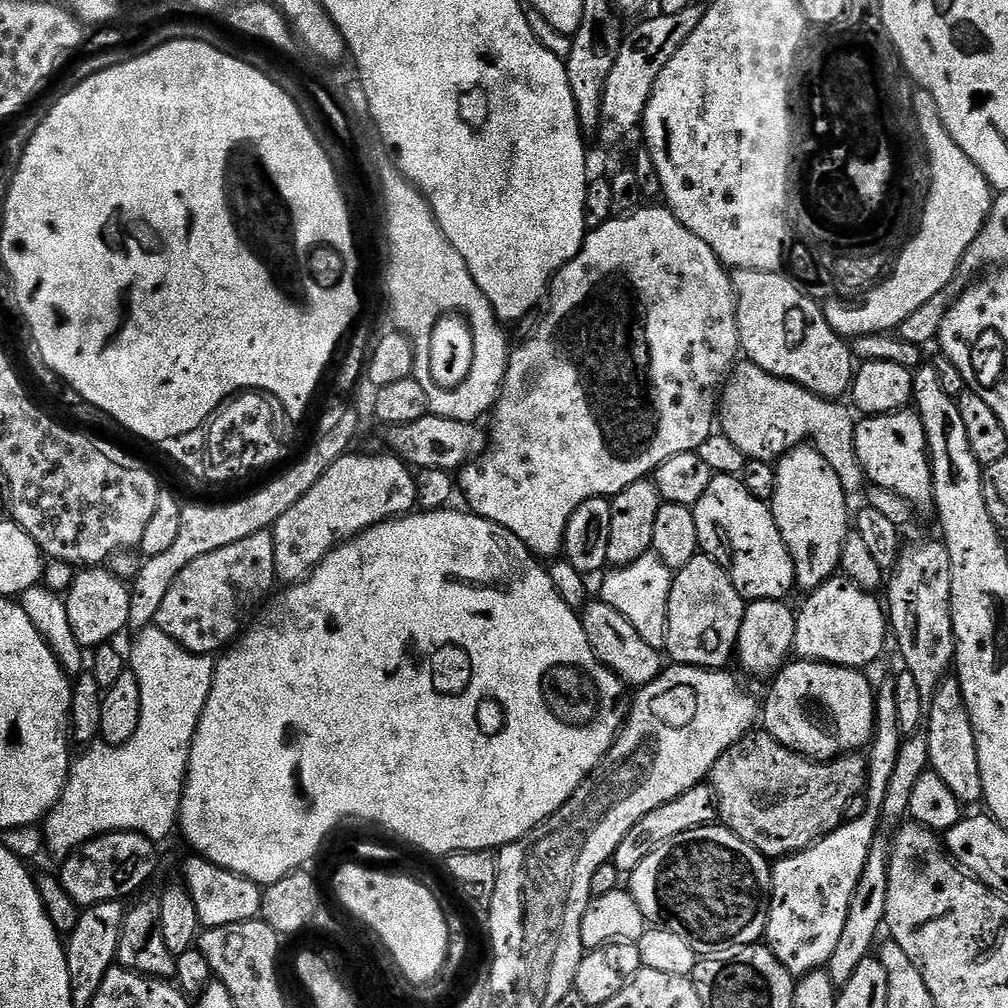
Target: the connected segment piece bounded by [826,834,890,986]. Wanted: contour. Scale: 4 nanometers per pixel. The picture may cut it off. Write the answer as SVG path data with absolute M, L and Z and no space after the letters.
M884 834L877 835L872 844L870 854L866 858L866 870L862 870L862 878L858 882L858 890L854 890L854 898L850 900L850 914L846 918L846 927L842 930L842 938L838 940L838 950L830 958L826 971L837 986L850 982L855 970L862 963L862 958L873 955L877 947L876 935L885 927L886 894L890 894L890 878L888 877L888 858L890 840Z

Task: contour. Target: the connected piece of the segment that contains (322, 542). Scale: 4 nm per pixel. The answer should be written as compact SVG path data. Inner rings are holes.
M355 456L338 458L313 488L271 529L274 538L274 570L281 585L306 579L336 548L376 524L409 515L417 507L416 478L399 456Z

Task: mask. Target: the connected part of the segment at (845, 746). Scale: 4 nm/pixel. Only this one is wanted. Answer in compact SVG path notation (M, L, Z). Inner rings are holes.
M793 659L793 664L785 663L783 667L775 673L776 681L772 684L772 689L768 692L768 701L763 701L762 704L762 724L763 727L774 737L779 744L785 744L787 748L794 752L800 753L801 756L806 756L814 760L825 761L835 760L837 756L855 753L860 750L860 747L867 745L871 741L876 730L876 694L874 684L864 677L863 671L854 668L840 668L836 664L824 664L821 660L801 660Z

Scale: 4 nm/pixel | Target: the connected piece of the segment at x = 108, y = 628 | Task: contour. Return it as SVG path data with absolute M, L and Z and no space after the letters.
M88 566L77 571L66 593L66 614L74 629L74 638L78 638L81 648L85 650L95 650L101 644L115 641L115 636L128 628L132 589L115 571L108 569L107 572L106 569L104 566Z

